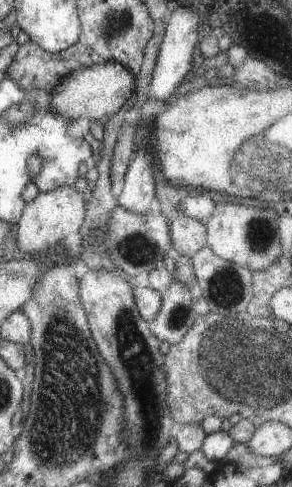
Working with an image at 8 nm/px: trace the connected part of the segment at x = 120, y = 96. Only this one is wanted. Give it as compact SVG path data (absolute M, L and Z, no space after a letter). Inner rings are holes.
M109 62L76 69L66 75L50 93L51 110L66 120L85 118L92 122L112 116L135 91L135 77L120 63Z

